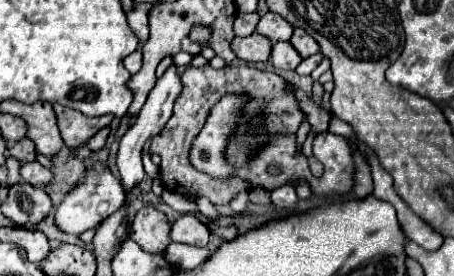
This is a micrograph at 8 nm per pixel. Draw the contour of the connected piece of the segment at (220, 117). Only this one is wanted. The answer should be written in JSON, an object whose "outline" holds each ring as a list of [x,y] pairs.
{"outline":[[[225,95],[211,111],[205,127],[193,141],[191,149],[191,163],[205,171],[211,177],[229,177],[231,167],[225,163],[225,145],[231,133],[231,127],[237,121],[239,109],[243,107],[245,97],[239,95]]]}

